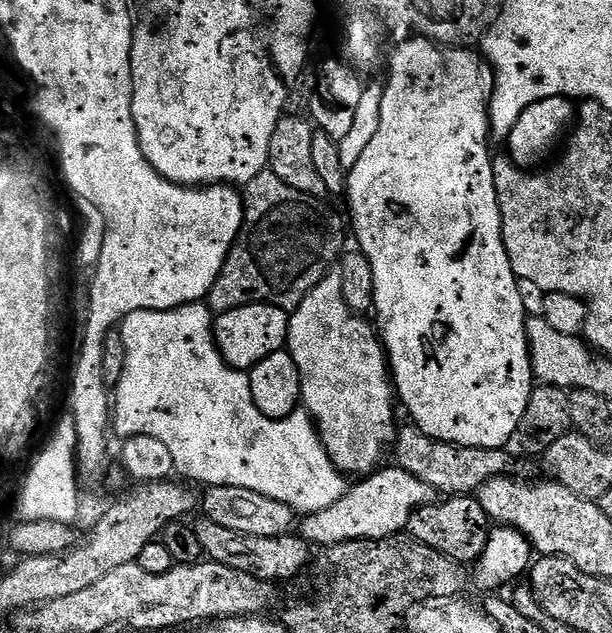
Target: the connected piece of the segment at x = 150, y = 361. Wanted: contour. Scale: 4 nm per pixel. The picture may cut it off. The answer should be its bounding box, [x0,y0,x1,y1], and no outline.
[112,302,347,513]

